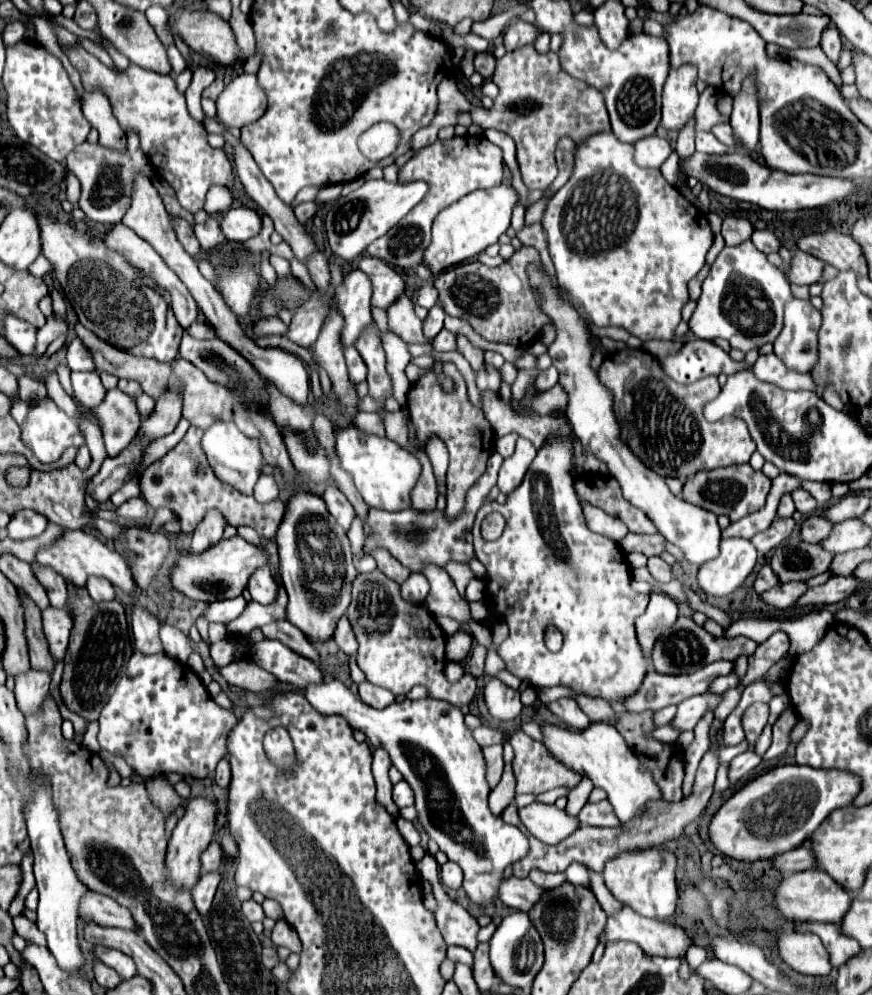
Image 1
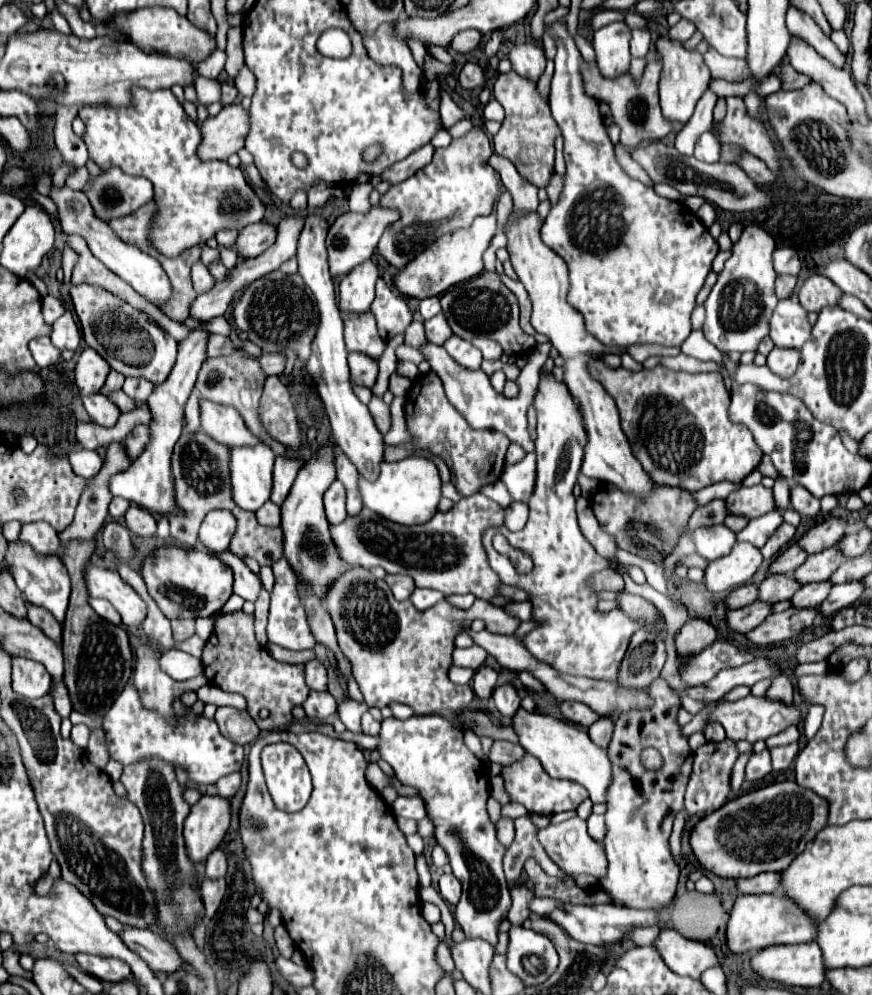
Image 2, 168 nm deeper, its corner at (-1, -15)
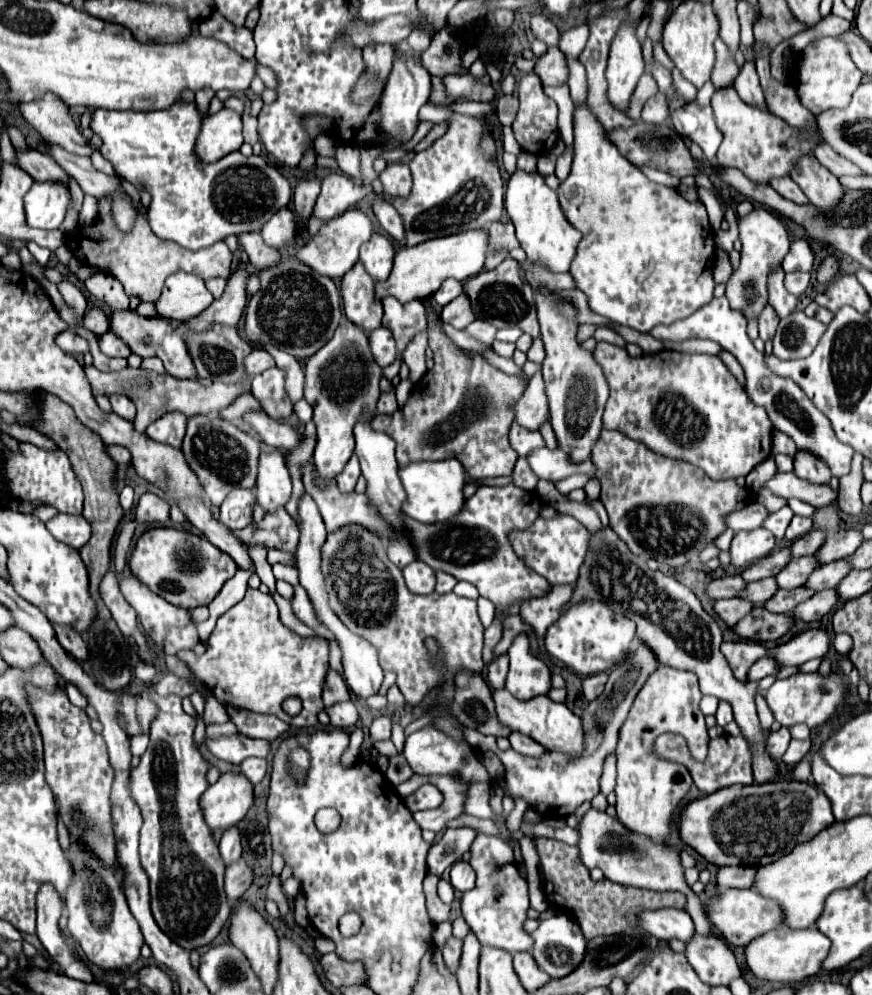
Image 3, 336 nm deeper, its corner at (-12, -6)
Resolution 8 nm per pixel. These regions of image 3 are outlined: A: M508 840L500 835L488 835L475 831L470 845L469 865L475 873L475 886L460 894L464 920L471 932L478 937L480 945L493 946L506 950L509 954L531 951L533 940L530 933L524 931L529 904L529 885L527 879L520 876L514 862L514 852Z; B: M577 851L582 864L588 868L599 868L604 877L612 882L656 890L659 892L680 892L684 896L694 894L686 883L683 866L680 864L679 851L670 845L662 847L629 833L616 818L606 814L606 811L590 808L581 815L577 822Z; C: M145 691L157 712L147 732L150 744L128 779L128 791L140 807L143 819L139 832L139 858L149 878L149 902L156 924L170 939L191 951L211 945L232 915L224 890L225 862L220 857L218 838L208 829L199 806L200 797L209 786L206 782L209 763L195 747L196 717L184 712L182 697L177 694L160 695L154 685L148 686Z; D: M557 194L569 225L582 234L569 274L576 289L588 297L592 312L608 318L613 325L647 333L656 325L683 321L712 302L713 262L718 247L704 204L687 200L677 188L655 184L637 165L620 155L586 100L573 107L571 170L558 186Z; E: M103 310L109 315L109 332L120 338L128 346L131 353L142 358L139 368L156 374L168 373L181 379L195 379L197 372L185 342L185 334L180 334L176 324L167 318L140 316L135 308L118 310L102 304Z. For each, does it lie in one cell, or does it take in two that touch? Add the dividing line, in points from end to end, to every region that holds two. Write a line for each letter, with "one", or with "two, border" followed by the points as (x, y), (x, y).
A: one
B: one
C: one
D: one
E: two, border (143, 359), (156, 356), (162, 362), (166, 372)

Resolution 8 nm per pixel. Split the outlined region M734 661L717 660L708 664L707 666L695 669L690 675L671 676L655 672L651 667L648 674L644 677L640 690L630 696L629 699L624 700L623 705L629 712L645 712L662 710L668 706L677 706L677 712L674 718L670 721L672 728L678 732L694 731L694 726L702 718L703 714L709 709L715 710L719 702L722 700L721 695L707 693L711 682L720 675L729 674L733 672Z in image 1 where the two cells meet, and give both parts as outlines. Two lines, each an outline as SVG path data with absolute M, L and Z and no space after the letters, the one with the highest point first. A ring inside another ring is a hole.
M717 660L707 666L695 669L695 671L690 675L679 676L660 674L650 667L648 674L646 674L644 681L642 681L640 690L637 690L637 692L630 696L629 699L624 700L623 705L627 711L637 713L645 711L656 712L671 705L680 705L680 702L690 698L691 696L707 693L711 682L720 675L726 675L729 674L729 672L733 672L734 665L734 661Z
M709 693L691 696L683 700L680 705L677 705L676 715L670 721L672 728L675 728L680 733L694 731L694 726L696 726L703 714L709 709L714 711L721 700L721 695Z

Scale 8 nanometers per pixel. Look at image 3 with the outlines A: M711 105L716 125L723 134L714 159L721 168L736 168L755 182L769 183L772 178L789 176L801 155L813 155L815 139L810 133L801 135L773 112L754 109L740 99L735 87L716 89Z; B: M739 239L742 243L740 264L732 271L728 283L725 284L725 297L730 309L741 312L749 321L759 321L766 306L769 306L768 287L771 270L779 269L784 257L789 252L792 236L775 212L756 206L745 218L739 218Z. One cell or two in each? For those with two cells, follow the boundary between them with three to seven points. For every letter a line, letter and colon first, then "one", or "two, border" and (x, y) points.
A: one
B: one

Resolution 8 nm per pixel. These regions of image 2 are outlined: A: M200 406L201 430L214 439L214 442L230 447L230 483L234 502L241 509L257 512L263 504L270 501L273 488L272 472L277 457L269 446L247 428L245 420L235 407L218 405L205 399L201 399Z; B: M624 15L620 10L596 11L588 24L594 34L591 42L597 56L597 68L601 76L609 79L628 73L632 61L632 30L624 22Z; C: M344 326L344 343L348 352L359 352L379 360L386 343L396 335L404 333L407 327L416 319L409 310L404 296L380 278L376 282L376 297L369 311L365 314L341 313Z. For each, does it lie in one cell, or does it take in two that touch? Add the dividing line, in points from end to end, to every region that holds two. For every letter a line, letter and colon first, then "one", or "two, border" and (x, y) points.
A: two, border (262, 442), (250, 446), (242, 445), (230, 448)
B: two, border (623, 21), (615, 20), (609, 22), (593, 32)
C: two, border (370, 309), (375, 320), (377, 334), (385, 344)

